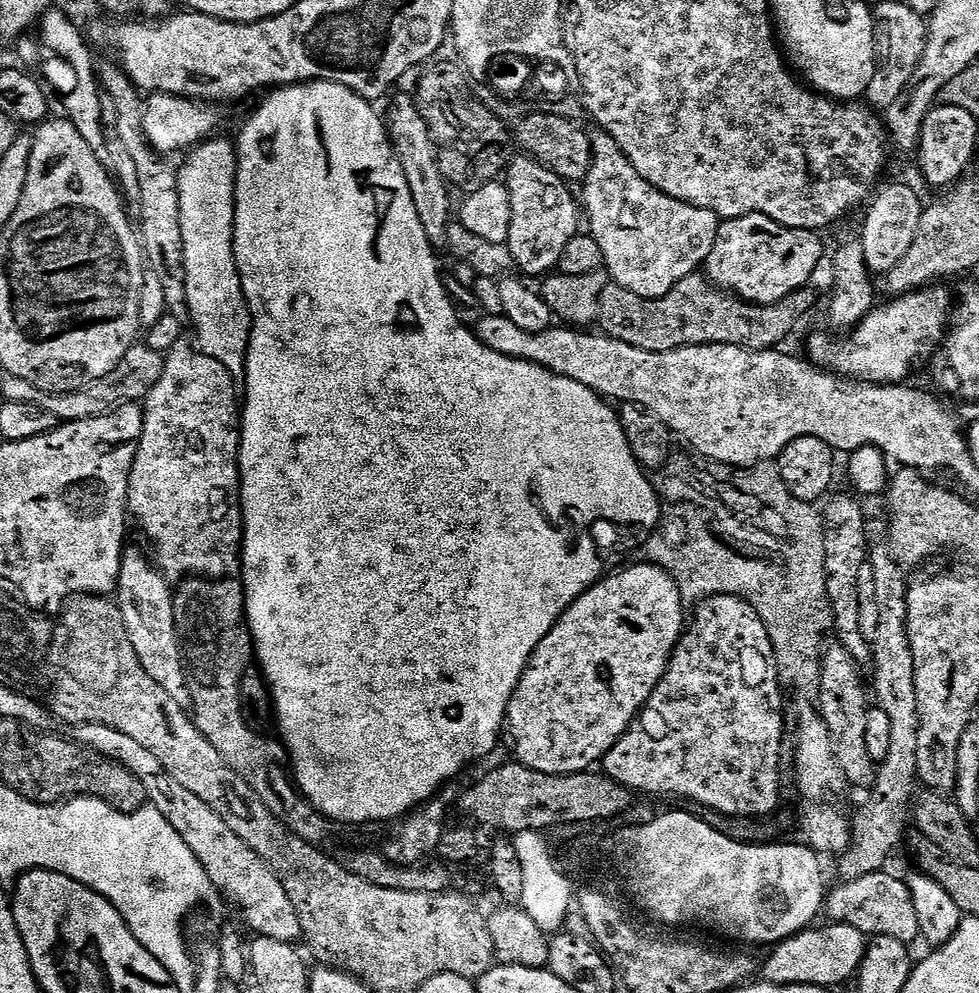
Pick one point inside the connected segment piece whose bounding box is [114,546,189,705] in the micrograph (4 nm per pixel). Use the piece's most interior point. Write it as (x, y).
(142, 592)

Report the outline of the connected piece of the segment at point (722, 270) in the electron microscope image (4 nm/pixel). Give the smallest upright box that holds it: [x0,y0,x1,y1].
[706,212,824,304]

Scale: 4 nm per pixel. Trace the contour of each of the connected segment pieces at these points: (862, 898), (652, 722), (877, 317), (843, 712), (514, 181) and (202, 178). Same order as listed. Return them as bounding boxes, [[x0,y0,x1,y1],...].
[[826,870,921,945],[603,596,784,818],[807,286,954,384],[818,646,876,789],[506,154,582,278],[179,140,252,382]]

